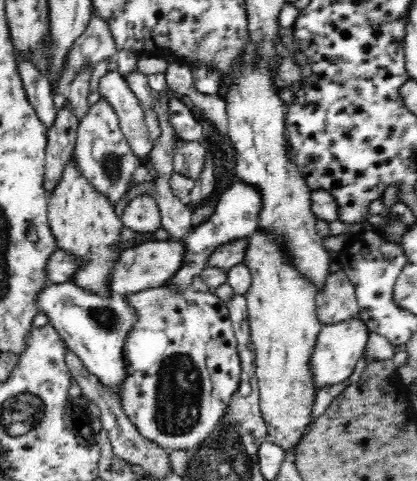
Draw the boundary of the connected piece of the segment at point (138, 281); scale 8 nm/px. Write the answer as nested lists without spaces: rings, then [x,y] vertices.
[[[155,241],[147,242],[136,248],[128,248],[119,254],[118,261],[108,276],[108,289],[112,294],[132,296],[142,290],[162,287],[176,270],[180,268],[182,257],[185,256],[183,242]]]

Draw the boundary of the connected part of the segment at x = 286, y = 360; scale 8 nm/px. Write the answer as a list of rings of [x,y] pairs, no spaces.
[[[259,229],[247,240],[243,263],[251,274],[251,282],[246,292],[247,311],[255,350],[256,376],[259,380],[260,408],[266,423],[268,439],[281,446],[285,451],[298,442],[310,422],[310,412],[315,402],[315,392],[309,384],[308,360],[313,345],[323,328],[317,317],[315,296],[319,288],[303,275],[302,269],[295,264],[288,240],[275,229]]]

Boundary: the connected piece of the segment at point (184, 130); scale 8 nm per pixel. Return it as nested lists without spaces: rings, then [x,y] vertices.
[[[172,97],[169,100],[170,122],[175,128],[177,138],[182,140],[200,141],[203,137],[204,125],[196,120],[192,109],[188,108],[183,101],[177,97]]]

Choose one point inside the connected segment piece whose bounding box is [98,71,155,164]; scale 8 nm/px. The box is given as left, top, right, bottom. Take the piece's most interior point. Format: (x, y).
(113, 86)

